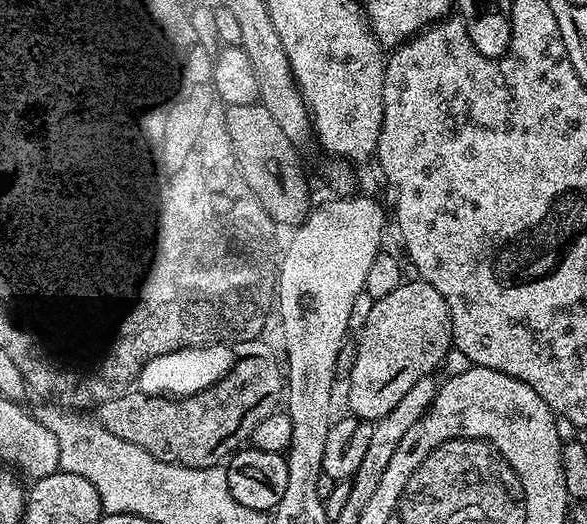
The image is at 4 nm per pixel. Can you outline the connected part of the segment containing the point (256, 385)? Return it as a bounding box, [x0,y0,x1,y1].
[97,345,284,468]

